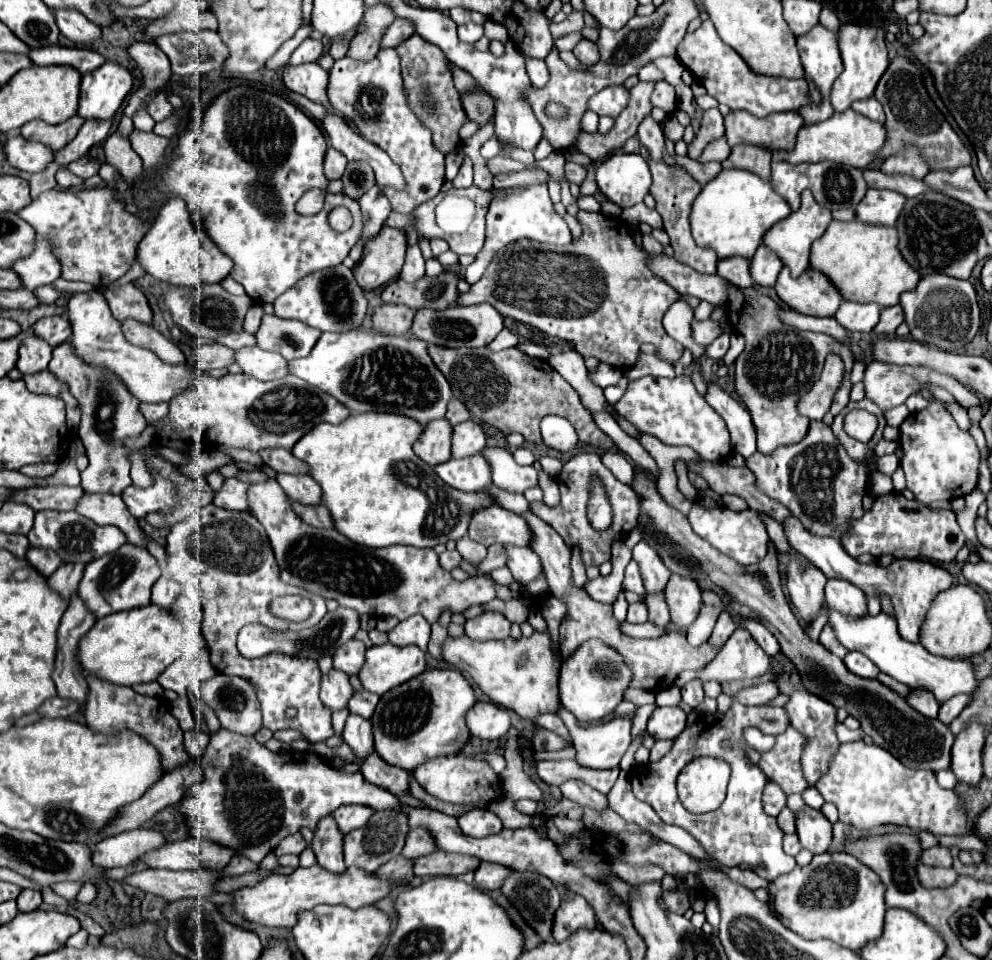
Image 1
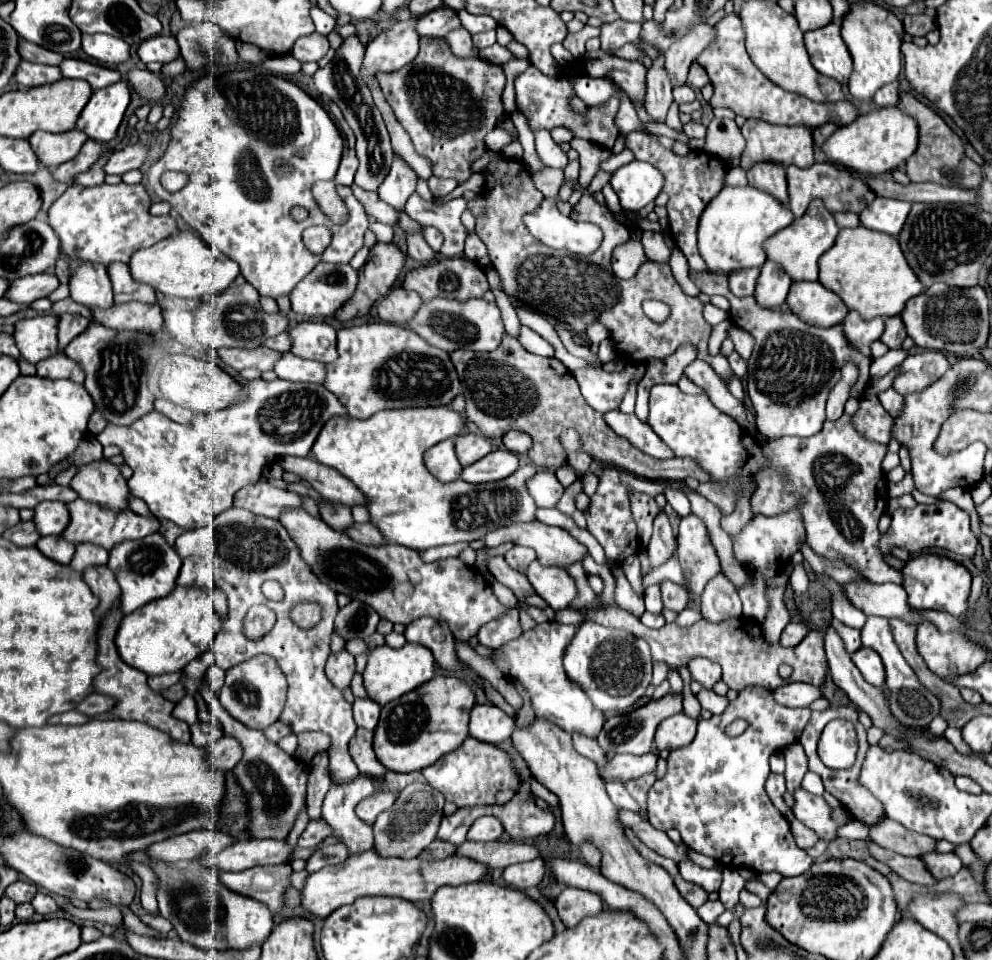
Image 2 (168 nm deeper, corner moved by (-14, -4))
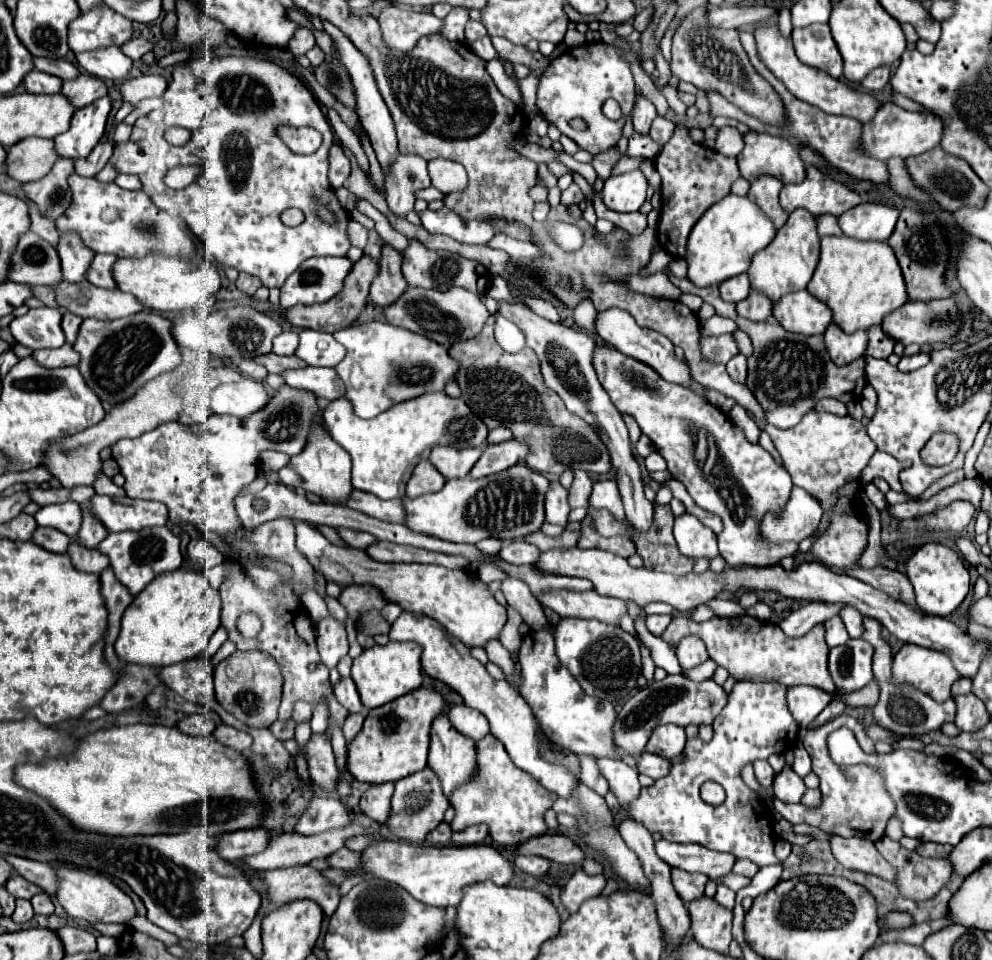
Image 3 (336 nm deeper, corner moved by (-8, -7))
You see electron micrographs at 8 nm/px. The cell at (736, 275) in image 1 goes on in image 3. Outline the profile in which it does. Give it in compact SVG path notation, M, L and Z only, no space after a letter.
M741 273L737 277L731 277L727 281L723 281L719 285L719 291L721 291L721 299L725 301L731 301L731 303L737 303L741 299L745 299L751 291L751 285L749 285L749 277L747 273Z

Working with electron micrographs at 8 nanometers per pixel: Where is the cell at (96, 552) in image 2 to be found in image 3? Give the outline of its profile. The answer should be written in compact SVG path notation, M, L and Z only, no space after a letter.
M83 509L83 525L77 533L77 541L85 547L97 547L109 533L105 531L105 525L99 523L99 519L93 519L89 511Z

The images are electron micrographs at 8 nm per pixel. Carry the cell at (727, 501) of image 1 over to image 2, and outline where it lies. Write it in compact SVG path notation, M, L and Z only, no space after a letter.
M841 416L835 422L825 422L823 430L809 438L779 438L773 442L763 444L763 454L767 456L767 470L757 472L757 490L751 496L751 510L753 514L775 516L787 510L799 510L803 516L803 524L807 530L809 546L827 558L841 558L859 570L865 578L875 584L895 582L901 584L901 572L893 570L883 562L883 554L877 548L879 542L879 528L877 522L887 508L889 494L887 494L887 476L883 476L881 462L885 458L887 446L871 444L863 440L851 426L849 416Z

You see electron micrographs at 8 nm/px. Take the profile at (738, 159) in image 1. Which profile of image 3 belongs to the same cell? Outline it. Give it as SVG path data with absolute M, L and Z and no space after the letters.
M763 175L759 179L755 179L751 183L751 191L749 191L749 199L753 199L753 203L757 203L757 207L769 215L769 219L773 219L773 225L779 229L789 213L779 205L779 191L781 191L783 183L777 177L771 175Z

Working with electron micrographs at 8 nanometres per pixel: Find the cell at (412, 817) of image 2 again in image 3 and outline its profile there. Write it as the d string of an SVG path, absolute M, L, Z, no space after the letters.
M427 767L425 771L417 771L417 775L407 775L405 779L395 783L395 793L393 793L391 805L393 805L391 817L385 823L389 835L395 839L423 841L425 835L443 821L443 815L451 803L449 803L449 799L445 799L445 793L441 791L441 781Z

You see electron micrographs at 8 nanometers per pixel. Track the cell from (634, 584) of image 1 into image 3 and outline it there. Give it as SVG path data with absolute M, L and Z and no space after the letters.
M649 603L643 607L647 615L671 615L673 613L673 607L669 607L667 603Z

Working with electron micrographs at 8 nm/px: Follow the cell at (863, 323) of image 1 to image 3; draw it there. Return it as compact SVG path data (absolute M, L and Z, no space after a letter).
M831 323L825 331L825 349L829 351L833 363L837 367L843 367L865 355L867 339L869 339L867 331L857 331L847 335L835 323Z

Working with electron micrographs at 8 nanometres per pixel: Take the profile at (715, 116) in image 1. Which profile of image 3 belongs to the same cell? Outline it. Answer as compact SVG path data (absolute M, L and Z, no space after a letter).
M723 127L719 137L717 137L715 149L723 155L733 155L735 157L743 151L743 135L733 127Z

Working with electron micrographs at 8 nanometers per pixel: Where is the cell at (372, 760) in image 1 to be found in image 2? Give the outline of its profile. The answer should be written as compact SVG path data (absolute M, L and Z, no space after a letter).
M359 728L353 740L349 742L349 752L353 762L357 764L361 774L367 776L383 776L389 770L377 760L375 750L373 750L373 732L367 732L365 728Z

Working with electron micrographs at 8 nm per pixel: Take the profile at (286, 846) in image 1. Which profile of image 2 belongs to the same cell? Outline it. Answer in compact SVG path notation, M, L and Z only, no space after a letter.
M323 820L309 822L305 832L299 836L297 846L299 848L317 848L327 836L331 836L331 830L329 830L327 824L323 824Z

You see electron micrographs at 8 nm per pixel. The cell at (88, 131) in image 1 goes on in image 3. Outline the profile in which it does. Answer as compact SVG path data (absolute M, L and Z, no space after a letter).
M57 159L57 163L43 179L23 185L27 199L31 199L41 211L41 215L45 215L51 221L61 217L71 203L67 183L67 177L71 173L73 173L73 159Z

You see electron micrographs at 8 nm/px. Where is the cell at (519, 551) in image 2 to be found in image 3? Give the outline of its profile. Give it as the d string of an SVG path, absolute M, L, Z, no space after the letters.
M509 541L499 551L499 557L513 565L525 565L525 563L533 565L533 563L537 563L539 555L541 555L541 551L535 545L525 543L525 541Z

